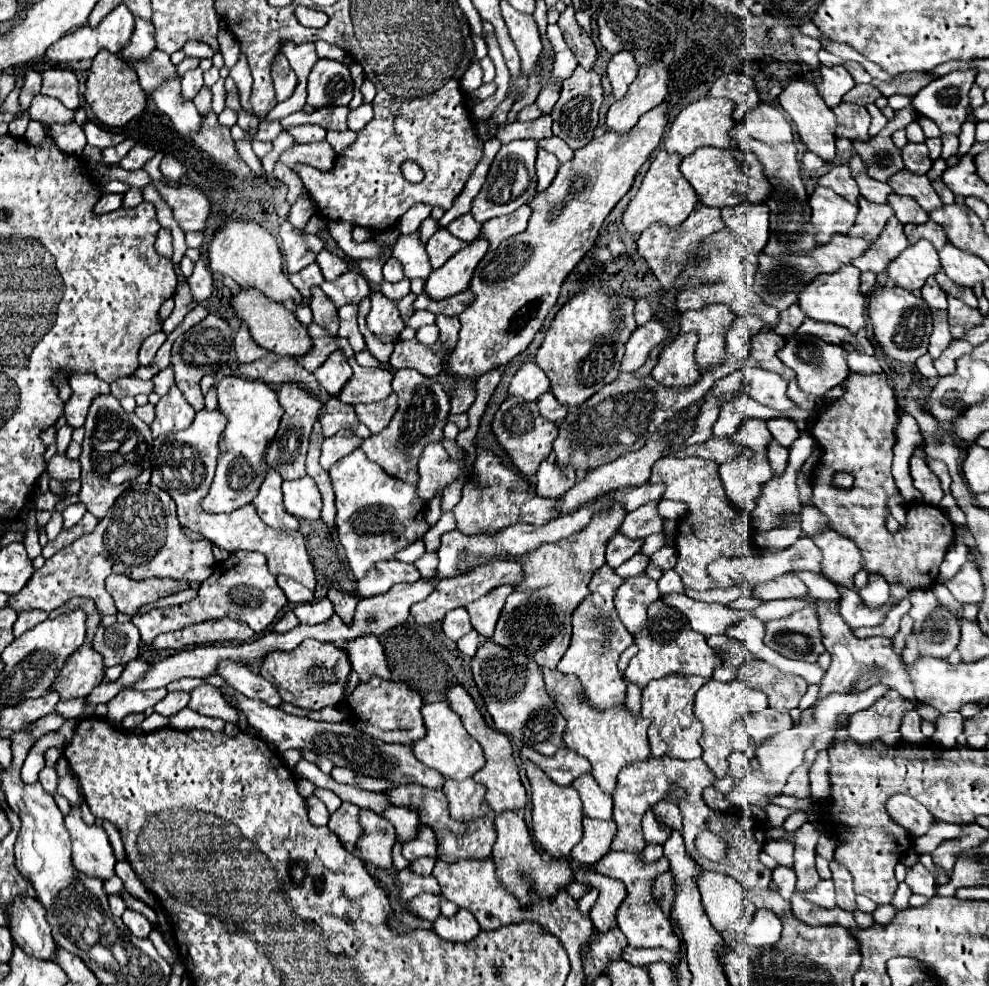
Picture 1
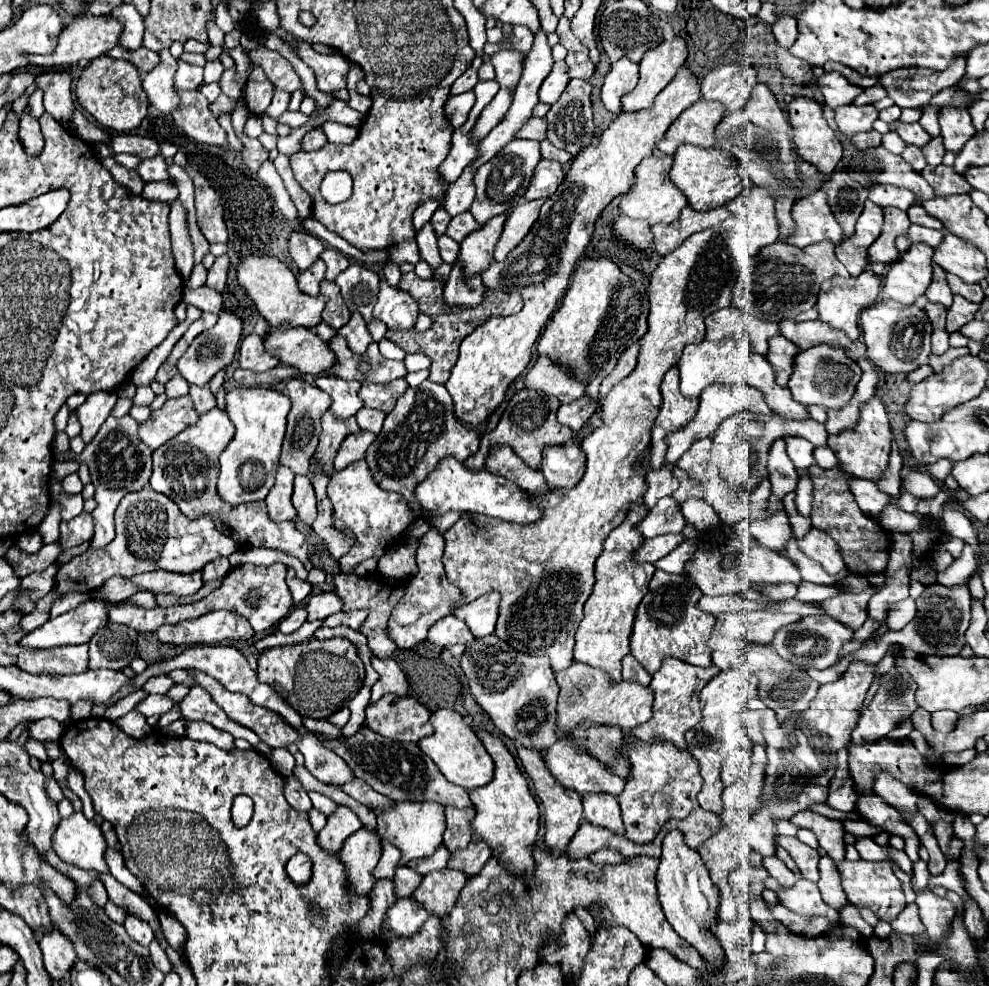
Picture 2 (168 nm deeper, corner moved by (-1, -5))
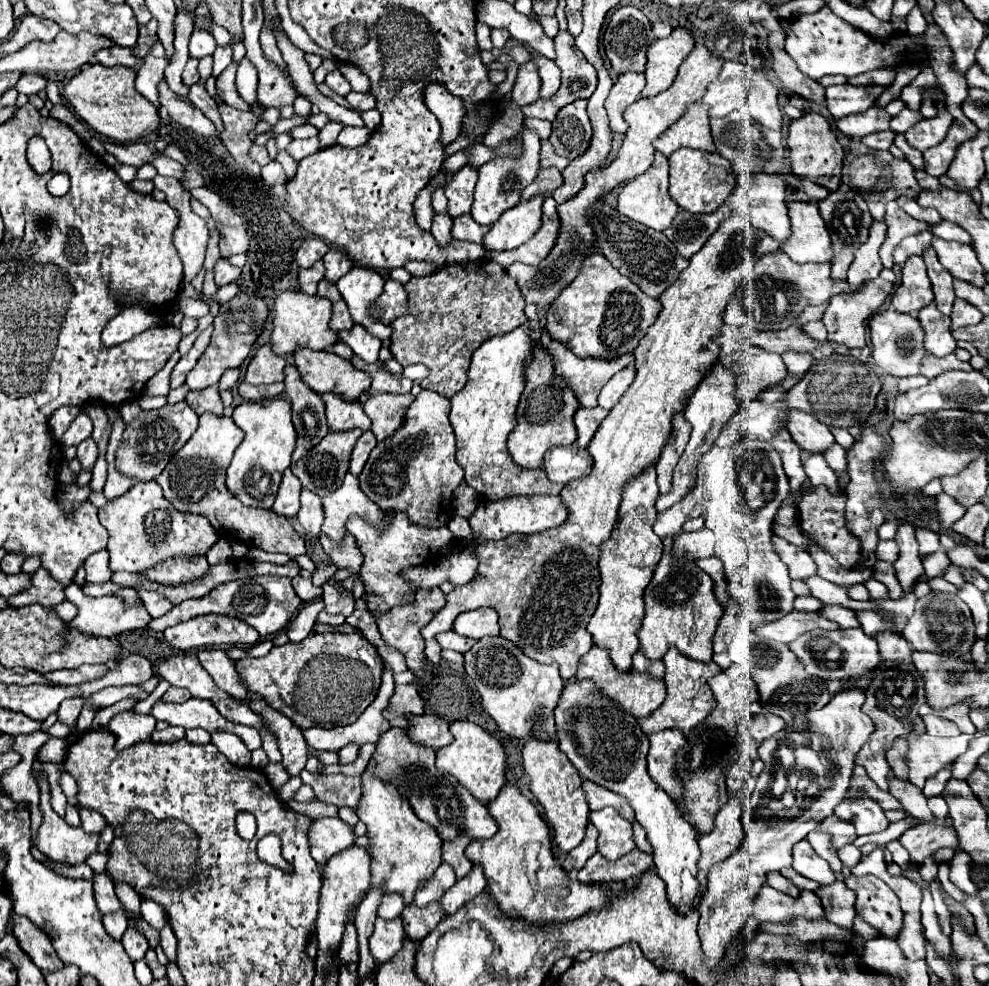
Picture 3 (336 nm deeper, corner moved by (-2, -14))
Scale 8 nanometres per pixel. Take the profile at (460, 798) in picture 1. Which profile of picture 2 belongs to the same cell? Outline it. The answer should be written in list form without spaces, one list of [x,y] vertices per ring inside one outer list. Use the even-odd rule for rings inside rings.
[[[446,808],[446,832],[444,832],[444,846],[450,852],[462,850],[472,840],[470,820],[474,818],[474,808]]]

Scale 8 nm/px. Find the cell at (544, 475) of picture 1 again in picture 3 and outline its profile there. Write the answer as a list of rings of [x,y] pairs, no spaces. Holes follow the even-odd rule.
[[[573,445],[567,447],[553,447],[551,451],[545,453],[543,469],[553,483],[567,485],[575,479],[583,479],[591,471],[591,455]]]

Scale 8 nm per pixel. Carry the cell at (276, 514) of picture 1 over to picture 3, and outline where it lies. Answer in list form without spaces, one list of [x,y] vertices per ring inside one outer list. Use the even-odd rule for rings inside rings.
[[[287,469],[283,473],[283,481],[279,485],[273,511],[283,517],[295,517],[299,513],[299,491],[301,491],[299,479],[291,473],[291,469]]]

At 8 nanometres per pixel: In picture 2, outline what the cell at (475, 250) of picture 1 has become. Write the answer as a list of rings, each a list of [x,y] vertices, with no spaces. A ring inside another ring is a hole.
[[[508,214],[490,218],[480,230],[472,232],[468,238],[464,238],[464,242],[460,244],[460,254],[458,254],[458,262],[464,268],[464,274],[476,274],[476,272],[484,272],[490,262],[494,260],[494,248],[496,242],[500,240],[500,234],[504,230],[504,222],[506,222]]]

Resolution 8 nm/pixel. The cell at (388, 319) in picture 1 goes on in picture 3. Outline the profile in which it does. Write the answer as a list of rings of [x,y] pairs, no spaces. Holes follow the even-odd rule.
[[[391,279],[385,283],[385,291],[381,293],[381,297],[377,299],[375,305],[379,309],[379,319],[385,325],[389,325],[397,317],[409,313],[409,301],[407,301],[407,293],[405,293],[403,285],[399,285],[397,281],[391,281]]]

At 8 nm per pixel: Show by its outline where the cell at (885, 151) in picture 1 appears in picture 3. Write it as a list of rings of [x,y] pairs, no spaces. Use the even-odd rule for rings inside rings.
[[[881,131],[881,133],[873,133],[873,135],[863,137],[861,143],[869,149],[889,149],[893,143],[893,137],[895,137],[893,131]]]

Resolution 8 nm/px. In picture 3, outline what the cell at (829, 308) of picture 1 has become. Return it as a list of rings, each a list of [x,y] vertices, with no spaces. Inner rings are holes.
[[[877,277],[877,279],[871,279],[871,281],[865,281],[857,291],[853,293],[843,293],[843,295],[833,295],[829,299],[829,305],[823,313],[823,323],[827,327],[827,339],[829,341],[835,341],[835,343],[843,343],[847,347],[859,347],[863,349],[865,347],[865,323],[871,315],[877,313],[877,309],[883,305],[883,301],[889,297],[893,289],[893,283]]]

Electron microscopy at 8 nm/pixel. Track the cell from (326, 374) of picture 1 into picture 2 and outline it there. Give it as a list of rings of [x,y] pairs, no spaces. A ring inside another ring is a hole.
[[[318,376],[316,386],[330,394],[332,398],[330,410],[336,418],[356,416],[356,412],[364,406],[358,396],[358,390],[362,386],[360,382],[348,382],[338,376]]]

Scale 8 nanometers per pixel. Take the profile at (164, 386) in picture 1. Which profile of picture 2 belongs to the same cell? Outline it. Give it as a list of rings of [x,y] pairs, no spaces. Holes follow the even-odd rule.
[[[176,374],[176,376],[166,384],[166,396],[168,396],[168,398],[180,398],[180,396],[184,396],[184,394],[188,394],[188,382],[186,382],[180,374]]]

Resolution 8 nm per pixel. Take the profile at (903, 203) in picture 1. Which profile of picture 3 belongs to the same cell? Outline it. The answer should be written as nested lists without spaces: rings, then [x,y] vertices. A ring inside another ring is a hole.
[[[941,221],[941,223],[931,225],[931,233],[935,237],[941,237],[941,239],[953,239],[953,241],[959,241],[959,243],[971,243],[969,233],[965,233],[961,227],[957,227],[955,223],[949,223],[949,221]]]

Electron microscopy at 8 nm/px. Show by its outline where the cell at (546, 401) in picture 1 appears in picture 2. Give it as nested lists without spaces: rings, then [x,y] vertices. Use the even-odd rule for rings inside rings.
[[[582,396],[580,400],[576,400],[572,404],[562,404],[558,410],[558,420],[562,424],[570,426],[578,434],[584,428],[584,422],[588,422],[588,418],[598,410],[598,406],[600,406],[600,402]]]

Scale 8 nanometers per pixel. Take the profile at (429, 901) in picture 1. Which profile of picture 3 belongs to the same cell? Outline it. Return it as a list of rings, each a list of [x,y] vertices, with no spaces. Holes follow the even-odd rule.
[[[377,919],[375,921],[375,929],[369,937],[369,949],[375,955],[375,959],[379,959],[379,963],[389,961],[401,947],[405,941],[405,927],[403,927],[403,919]]]

